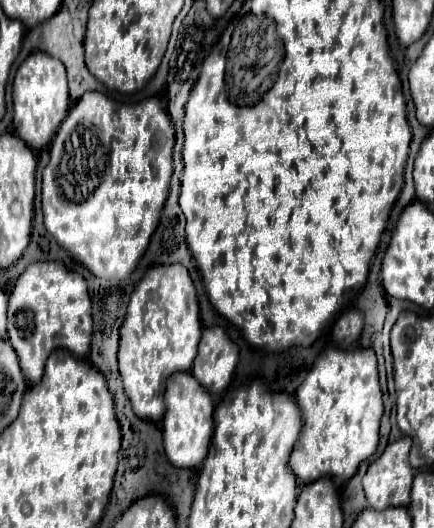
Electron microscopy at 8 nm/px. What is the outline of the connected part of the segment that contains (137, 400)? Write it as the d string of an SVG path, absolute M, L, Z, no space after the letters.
M153 266L135 286L119 338L119 374L123 390L139 418L161 422L165 382L175 372L189 372L201 338L199 304L185 266Z

